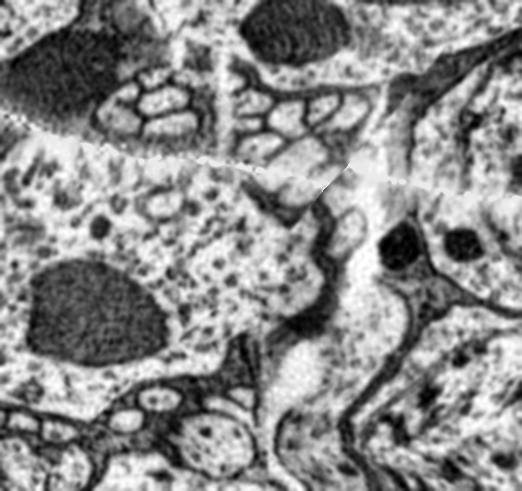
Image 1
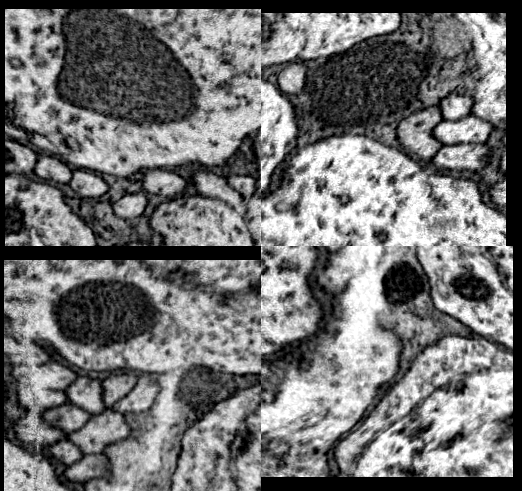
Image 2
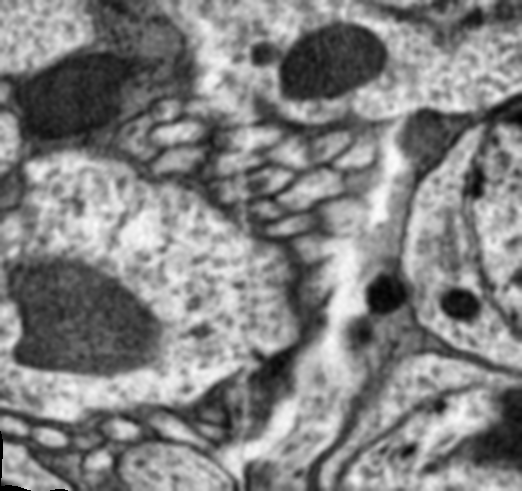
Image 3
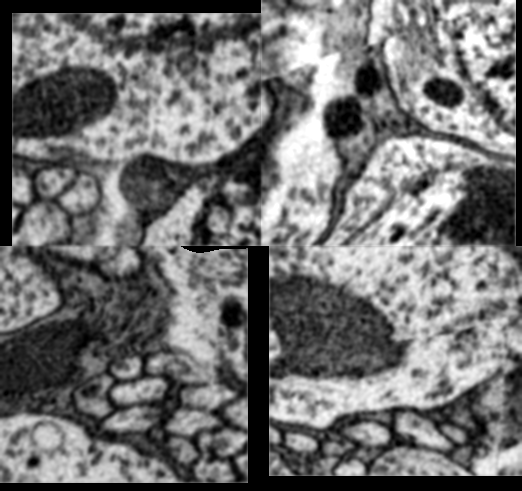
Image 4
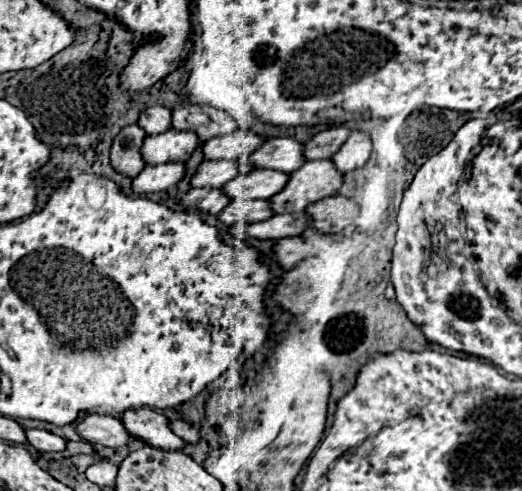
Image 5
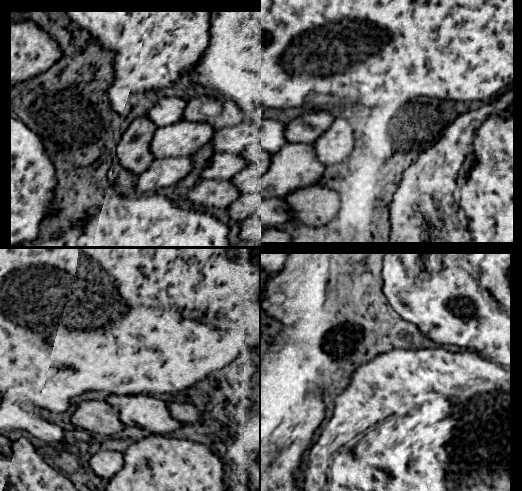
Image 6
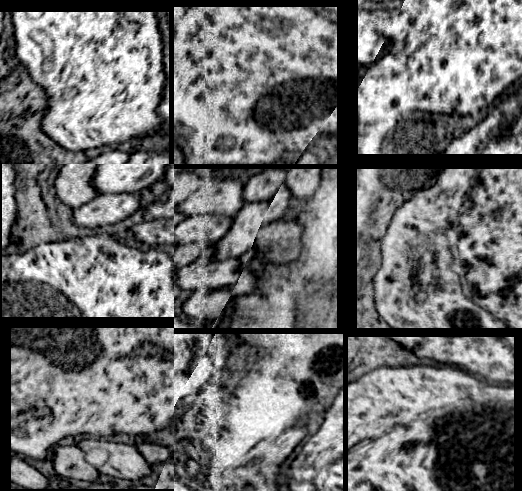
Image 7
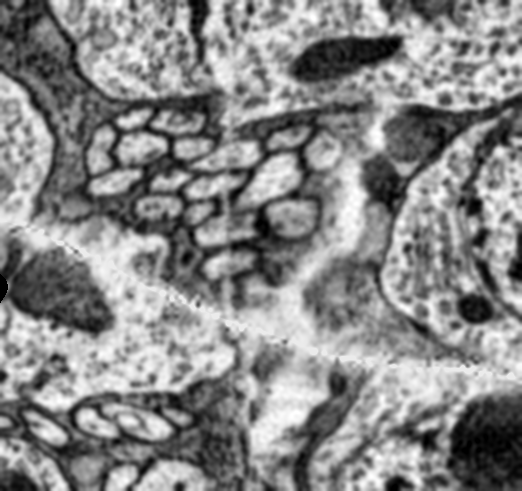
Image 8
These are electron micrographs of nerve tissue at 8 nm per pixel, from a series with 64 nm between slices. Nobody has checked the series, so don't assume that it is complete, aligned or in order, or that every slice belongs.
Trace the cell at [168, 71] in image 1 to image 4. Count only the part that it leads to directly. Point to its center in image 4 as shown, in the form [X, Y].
[125, 370]

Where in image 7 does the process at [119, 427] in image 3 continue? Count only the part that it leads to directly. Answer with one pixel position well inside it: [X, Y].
[70, 462]

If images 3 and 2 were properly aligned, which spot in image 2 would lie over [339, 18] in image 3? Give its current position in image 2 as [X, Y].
[117, 276]

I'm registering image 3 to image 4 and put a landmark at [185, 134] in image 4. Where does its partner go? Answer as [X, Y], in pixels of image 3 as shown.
[459, 91]

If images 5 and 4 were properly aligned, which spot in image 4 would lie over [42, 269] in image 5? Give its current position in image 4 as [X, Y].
[287, 292]

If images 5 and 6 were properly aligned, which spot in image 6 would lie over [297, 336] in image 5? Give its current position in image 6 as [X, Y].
[296, 342]

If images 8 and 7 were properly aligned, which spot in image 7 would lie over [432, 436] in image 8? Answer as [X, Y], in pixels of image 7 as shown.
[409, 446]

